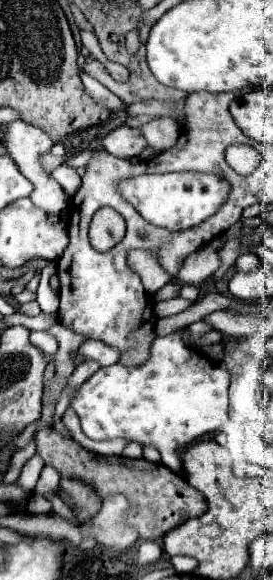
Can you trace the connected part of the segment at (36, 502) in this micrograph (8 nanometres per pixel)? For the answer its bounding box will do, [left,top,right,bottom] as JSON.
[28,495,52,513]

